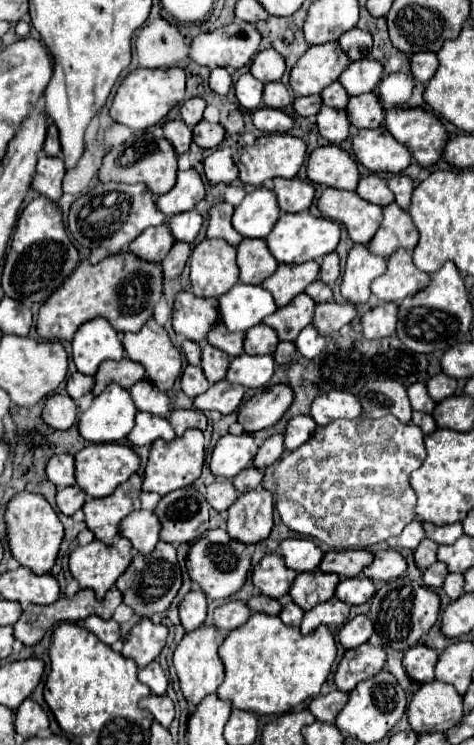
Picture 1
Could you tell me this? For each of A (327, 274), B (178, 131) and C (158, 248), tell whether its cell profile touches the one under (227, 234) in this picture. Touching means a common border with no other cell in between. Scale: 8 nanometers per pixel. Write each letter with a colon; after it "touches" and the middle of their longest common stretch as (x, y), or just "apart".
A: apart
B: apart
C: apart

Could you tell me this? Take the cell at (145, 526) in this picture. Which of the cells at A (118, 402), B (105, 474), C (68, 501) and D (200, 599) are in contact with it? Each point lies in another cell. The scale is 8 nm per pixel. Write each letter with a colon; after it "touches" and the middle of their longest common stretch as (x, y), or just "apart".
A: apart
B: apart
C: apart
D: apart

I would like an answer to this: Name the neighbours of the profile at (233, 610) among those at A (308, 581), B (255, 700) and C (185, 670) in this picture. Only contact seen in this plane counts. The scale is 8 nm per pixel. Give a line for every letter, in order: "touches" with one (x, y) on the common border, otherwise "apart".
A: apart
B: touches (241, 625)
C: touches (220, 629)

